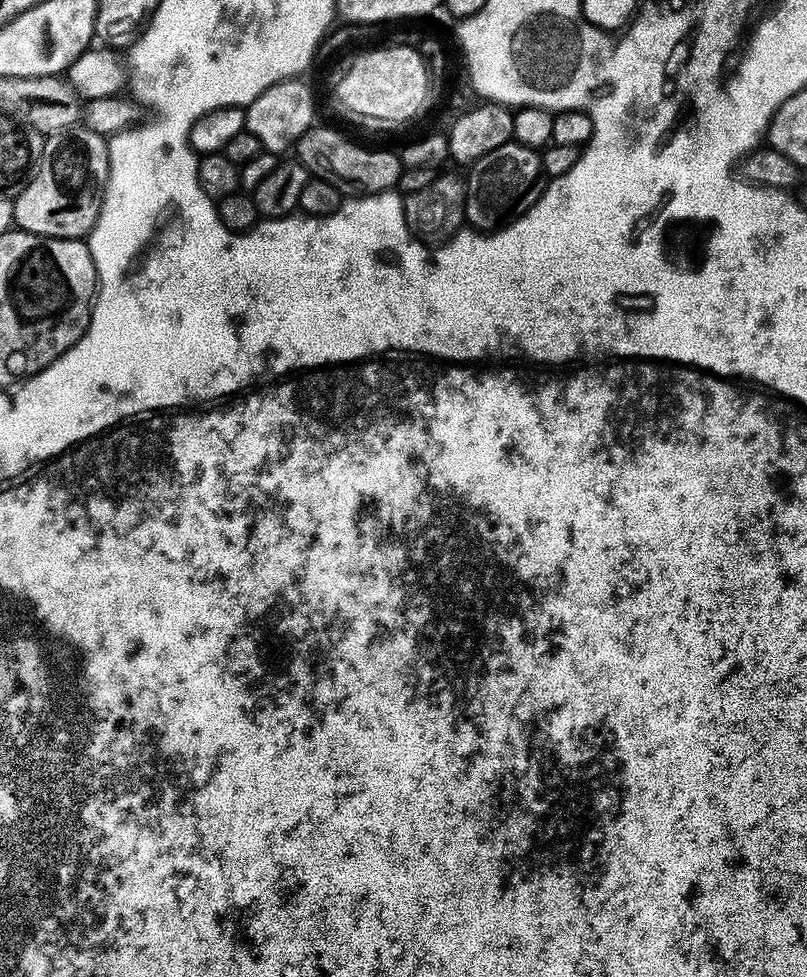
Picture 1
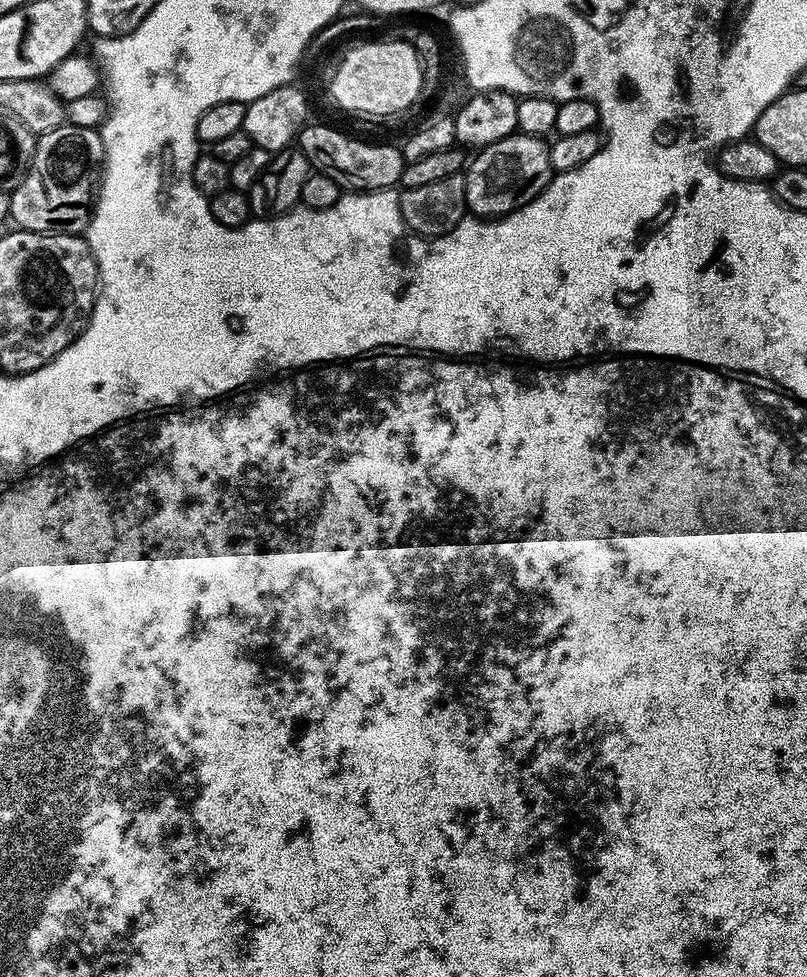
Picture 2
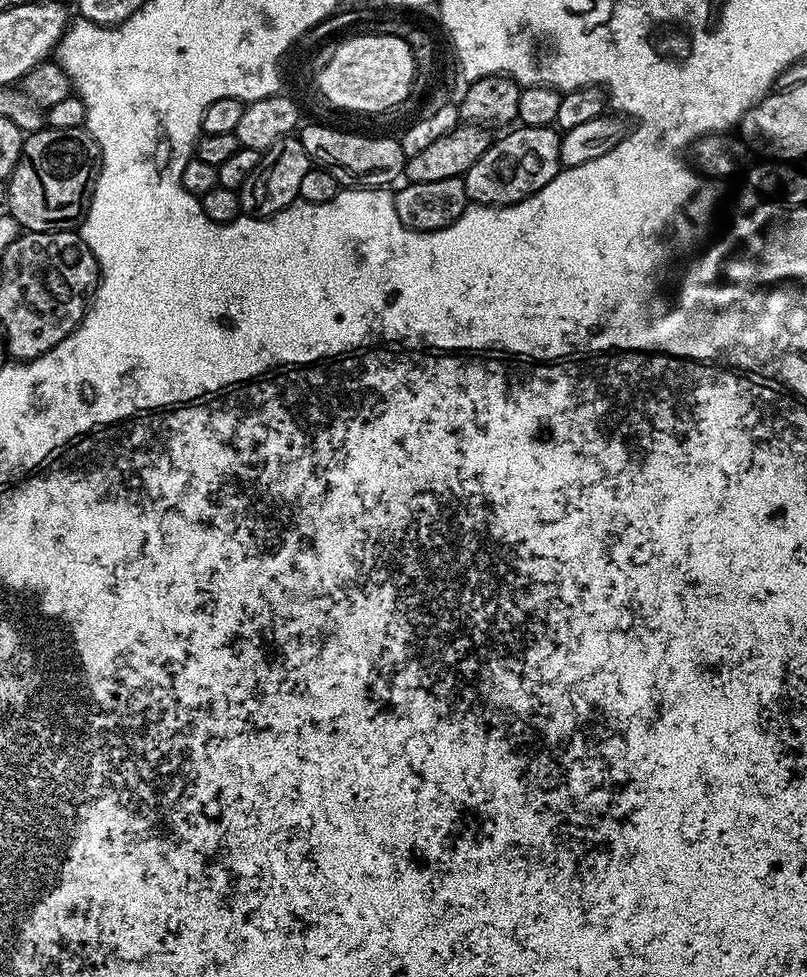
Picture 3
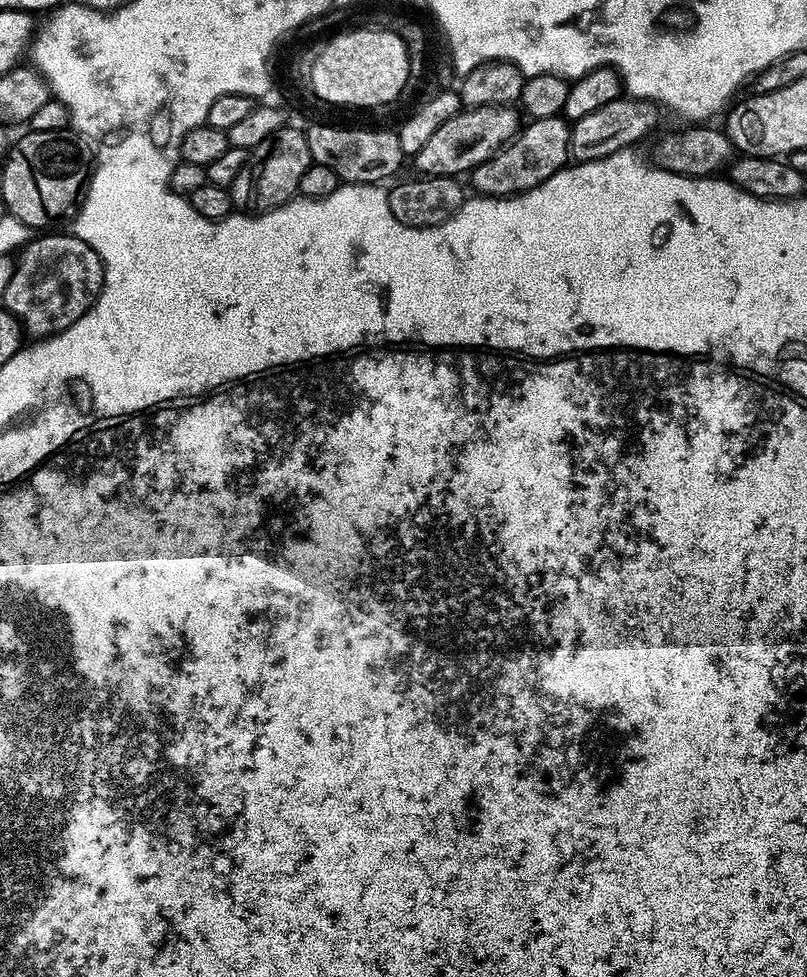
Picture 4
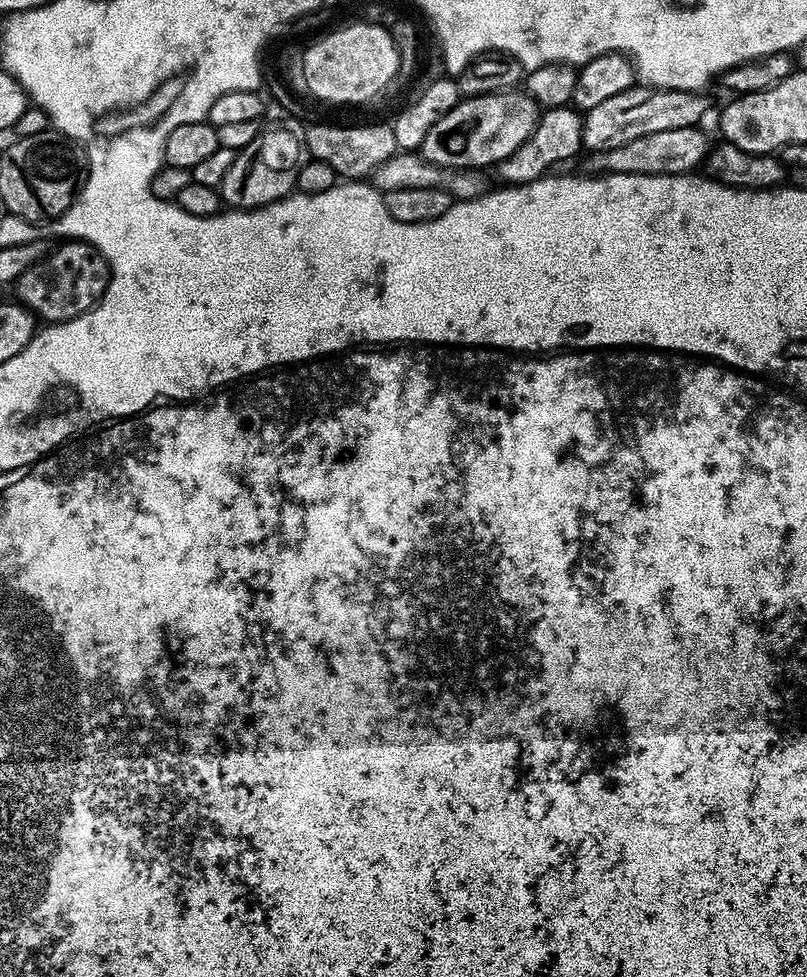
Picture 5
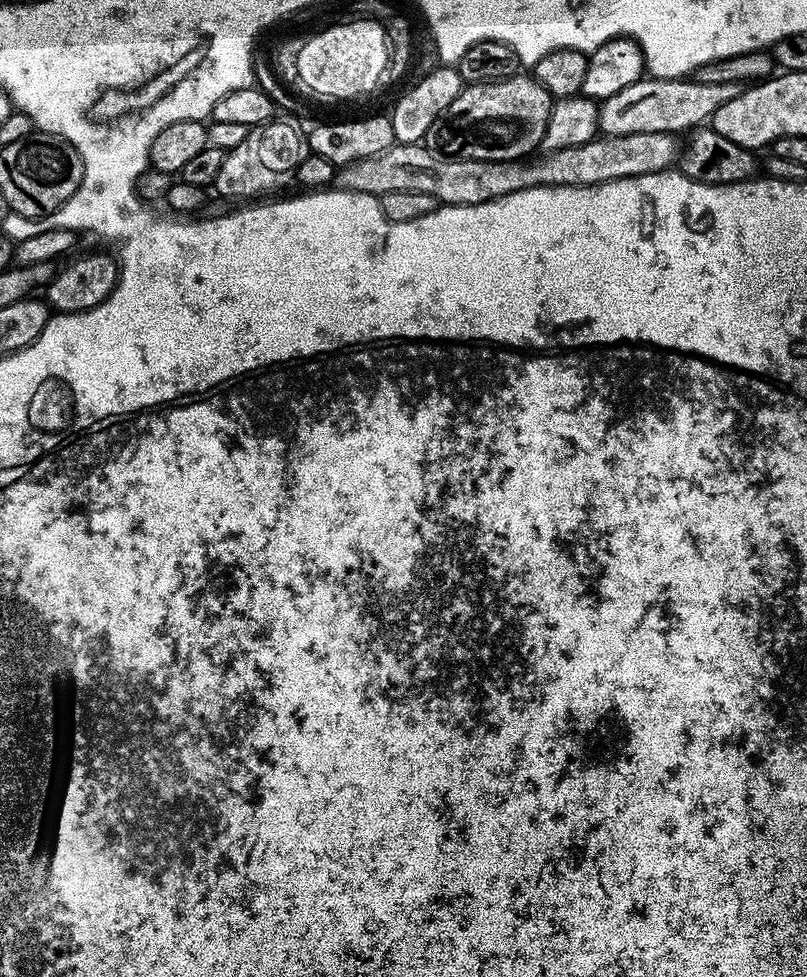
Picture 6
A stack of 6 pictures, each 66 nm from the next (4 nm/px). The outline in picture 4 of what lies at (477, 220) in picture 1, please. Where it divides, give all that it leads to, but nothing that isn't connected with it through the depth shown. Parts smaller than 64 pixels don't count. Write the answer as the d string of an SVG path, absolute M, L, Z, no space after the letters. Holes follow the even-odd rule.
M563 115L529 119L500 151L472 169L470 179L477 188L475 191L482 196L503 198L529 192L531 188L546 182L569 163L571 133L569 121Z

